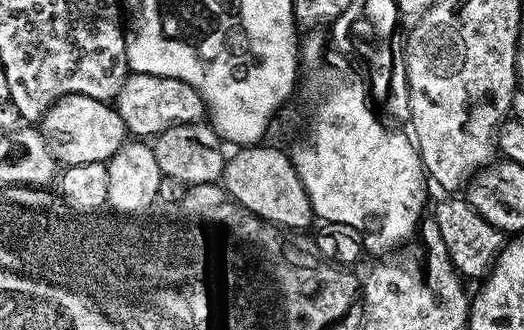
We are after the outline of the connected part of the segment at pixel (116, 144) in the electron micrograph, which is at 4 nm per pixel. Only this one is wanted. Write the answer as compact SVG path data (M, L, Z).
M71 94L58 101L42 119L42 133L57 163L64 166L108 163L129 141L130 133L115 105L90 96Z

